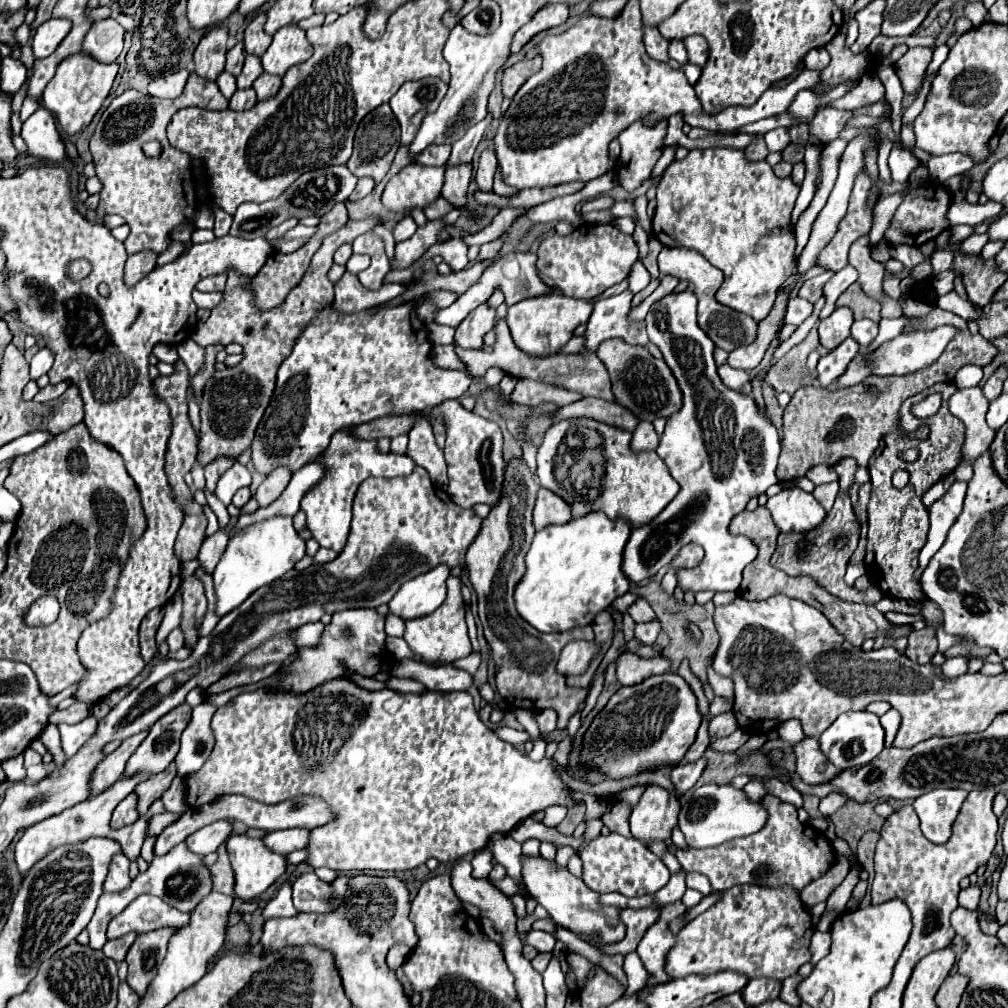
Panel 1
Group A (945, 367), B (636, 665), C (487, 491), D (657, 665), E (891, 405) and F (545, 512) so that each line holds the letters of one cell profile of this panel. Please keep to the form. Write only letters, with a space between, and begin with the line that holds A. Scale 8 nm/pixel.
A E
B D
C
F

